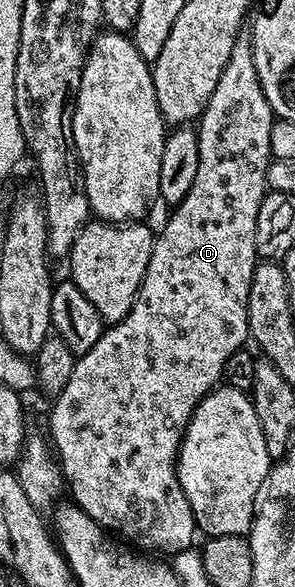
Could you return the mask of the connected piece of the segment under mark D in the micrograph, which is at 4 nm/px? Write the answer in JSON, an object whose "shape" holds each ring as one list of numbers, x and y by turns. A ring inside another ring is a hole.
{"shape":[[241,34,236,37,234,42,234,50,230,50,230,62,226,62,226,66,222,70,222,78,218,78,218,86,214,86,214,94,210,94,210,102,205,106,204,113,200,115,198,121,198,131,196,137,198,138,198,175,194,178,194,186,190,186,190,194,186,194,186,198,182,198,180,204,175,205,171,209,172,217,164,224,164,229,158,232,158,235,152,241,152,253,150,254,150,266,146,266,146,274,140,283,138,294,134,298,134,306,130,310,130,314,126,314,126,318,122,322,105,327,104,333,98,338,98,342,94,342,94,346,90,346,90,350,79,353,76,357,76,365,70,374,70,382,66,382,66,386,58,395,51,401,52,413,48,416,48,428,52,431,50,435,50,444,54,449,54,455,59,463,62,473,63,483,72,491,71,499,81,508,86,514,90,514,90,518,94,518,94,522,98,522,109,533,115,534,117,537,123,538,129,545,135,546,140,550,147,550,152,554,164,554,160,552,168,552,167,554,175,554,193,547,194,541,192,539,198,536,198,529,196,526,196,519,190,510,190,502,186,502,186,494,182,490,182,486,178,482,178,474,176,473,176,456,180,452,180,443,184,437,186,426,190,422,192,412,202,402,202,398,208,395,213,388,217,387,224,380,224,367,226,362,230,362,233,352,241,351,245,347,246,341,249,339,248,335,248,299,250,298,250,278,254,274,258,263,256,255,256,243,254,242,254,230,258,222,258,210,262,206,266,193,269,191,268,186,268,166,272,163,272,151,270,150,270,126,274,119,274,113,270,102,266,102,266,94,262,94,262,82,258,82,258,70,254,70,254,62,252,61,252,41,247,35]]}

